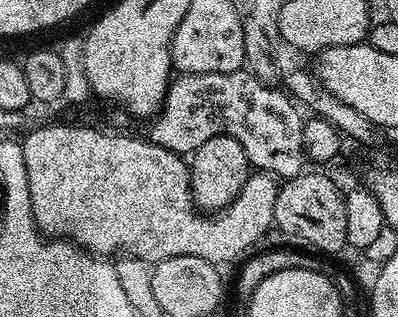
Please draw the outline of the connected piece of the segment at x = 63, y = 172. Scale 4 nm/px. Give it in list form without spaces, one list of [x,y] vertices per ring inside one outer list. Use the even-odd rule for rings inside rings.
[[[47,124],[23,140],[21,149],[31,190],[31,210],[38,230],[49,238],[72,240],[95,256],[109,258],[115,252],[146,262],[190,256],[224,266],[232,260],[240,261],[254,247],[252,244],[263,239],[268,228],[274,227],[279,184],[268,172],[254,171],[228,206],[219,212],[206,214],[193,203],[188,163],[178,153],[148,138],[116,136],[113,132],[79,128],[75,124]]]

